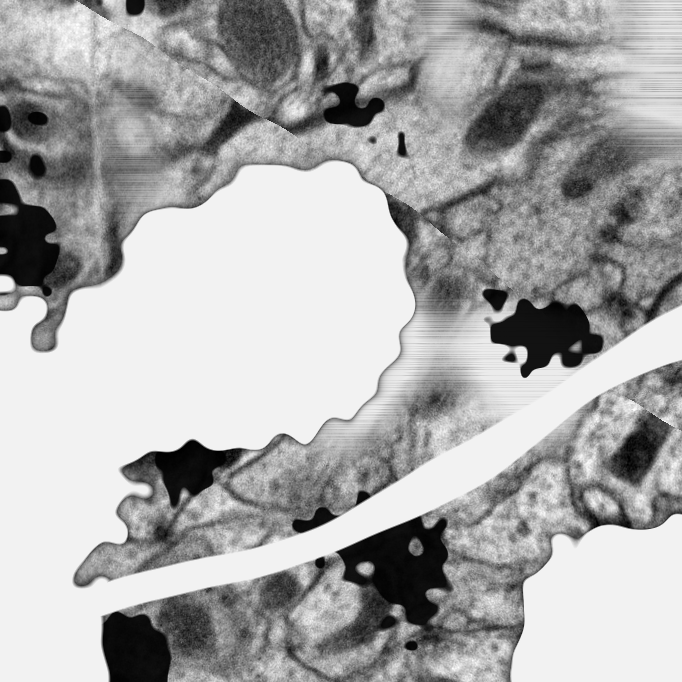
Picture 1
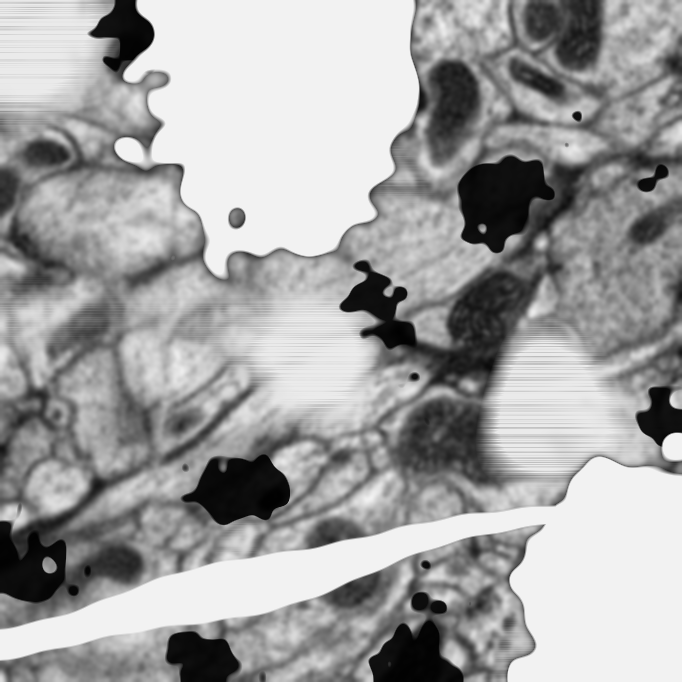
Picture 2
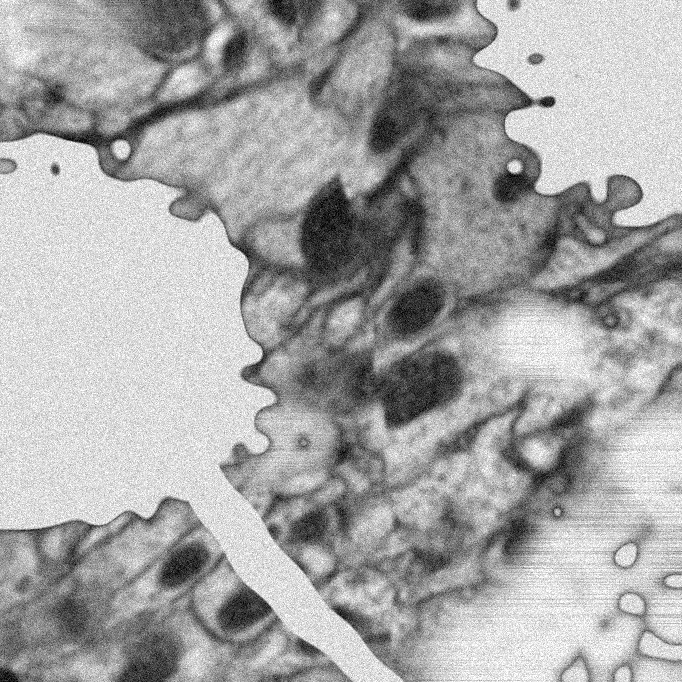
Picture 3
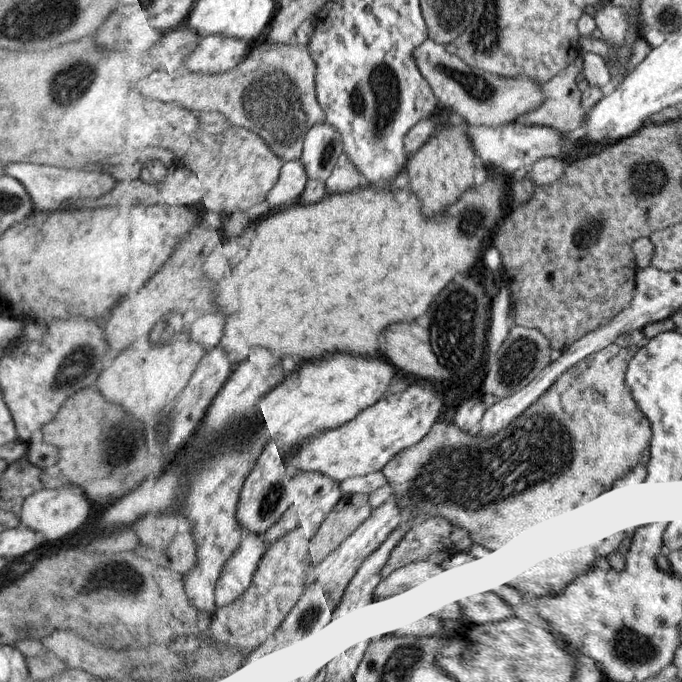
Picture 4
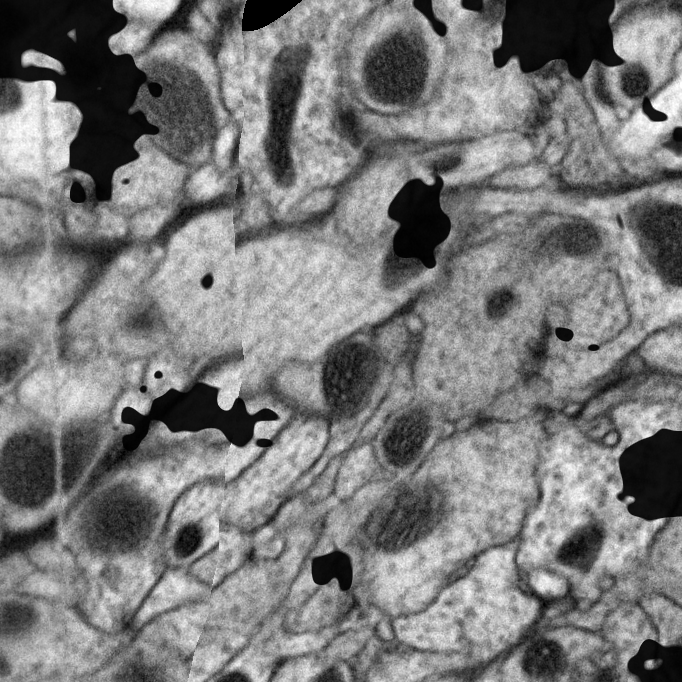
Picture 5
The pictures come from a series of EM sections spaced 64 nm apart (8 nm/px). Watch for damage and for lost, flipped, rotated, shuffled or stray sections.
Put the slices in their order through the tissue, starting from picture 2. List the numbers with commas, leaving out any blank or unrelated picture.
2, 4, 3, 5, 1

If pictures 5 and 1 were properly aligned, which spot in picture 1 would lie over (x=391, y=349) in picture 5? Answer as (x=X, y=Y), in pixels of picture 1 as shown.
(x=465, y=227)

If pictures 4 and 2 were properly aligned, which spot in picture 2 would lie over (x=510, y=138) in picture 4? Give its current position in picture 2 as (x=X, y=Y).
(x=587, y=139)

